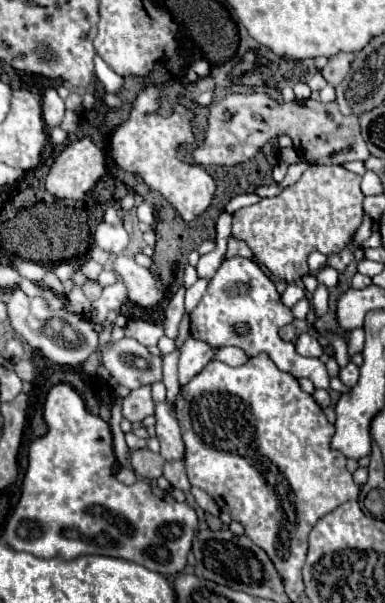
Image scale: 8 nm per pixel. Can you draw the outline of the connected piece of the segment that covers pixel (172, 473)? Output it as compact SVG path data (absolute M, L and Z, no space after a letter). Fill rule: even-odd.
M168 461L164 465L164 477L170 481L170 485L174 489L180 489L184 493L190 491L190 483L188 483L186 469L184 469L184 463L182 461Z

